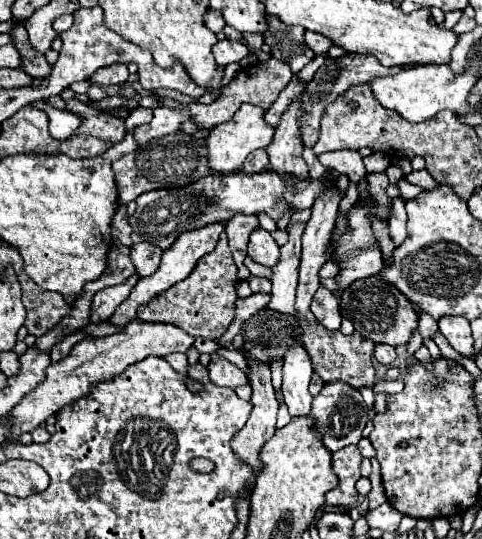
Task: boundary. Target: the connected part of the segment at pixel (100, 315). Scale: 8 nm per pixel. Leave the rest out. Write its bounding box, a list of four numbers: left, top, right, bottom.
[91,275,139,323]

